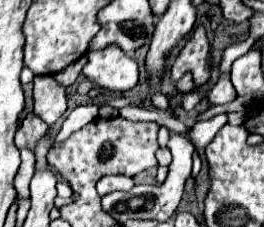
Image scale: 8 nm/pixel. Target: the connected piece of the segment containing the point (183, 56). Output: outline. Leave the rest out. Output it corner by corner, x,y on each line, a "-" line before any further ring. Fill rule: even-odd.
198,26
194,36
186,42
186,46
180,50
178,58
172,64
172,80
178,82
184,72
192,72
194,82
204,84
210,78
208,52
210,52
210,44
206,38
206,30
204,26

